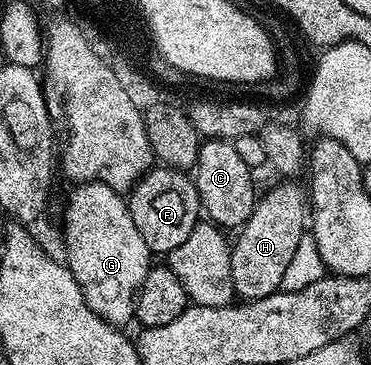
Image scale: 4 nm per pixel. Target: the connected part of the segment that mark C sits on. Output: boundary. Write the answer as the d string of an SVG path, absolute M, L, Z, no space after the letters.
M204 139L201 142L194 168L194 182L203 214L216 227L239 229L244 226L250 213L256 208L258 198L258 190L252 184L252 175L253 168L248 167L242 157L238 157L235 142L226 139Z

